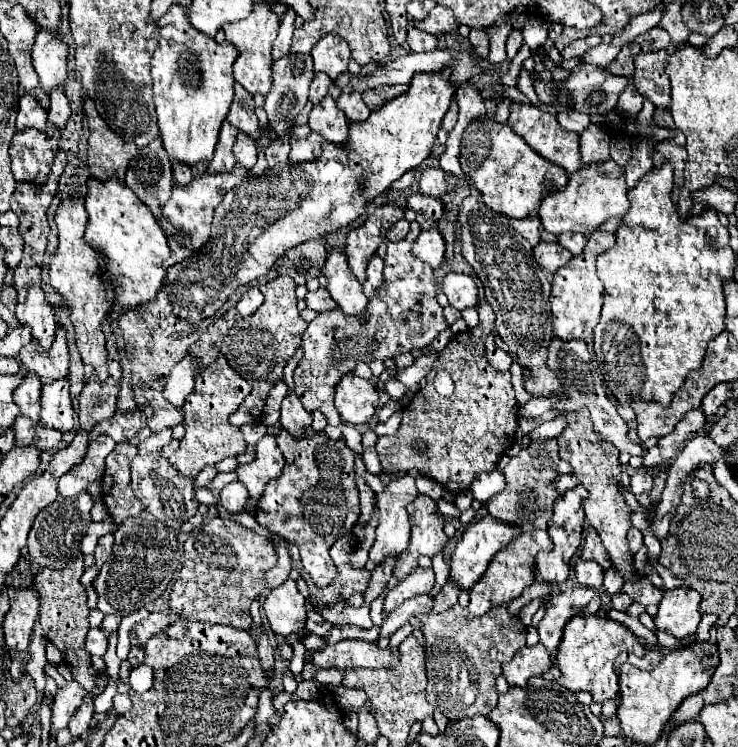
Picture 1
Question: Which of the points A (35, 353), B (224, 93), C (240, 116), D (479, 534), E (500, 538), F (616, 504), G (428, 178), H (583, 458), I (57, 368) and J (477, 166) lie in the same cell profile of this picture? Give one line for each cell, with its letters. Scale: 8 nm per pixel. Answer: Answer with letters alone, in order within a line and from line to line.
A I
B
C
D E
F H
G
J

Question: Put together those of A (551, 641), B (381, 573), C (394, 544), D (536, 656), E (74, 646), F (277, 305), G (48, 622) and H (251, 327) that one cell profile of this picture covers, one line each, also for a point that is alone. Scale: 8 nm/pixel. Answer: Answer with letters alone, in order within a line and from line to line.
A
B
C
D
E G
F H

